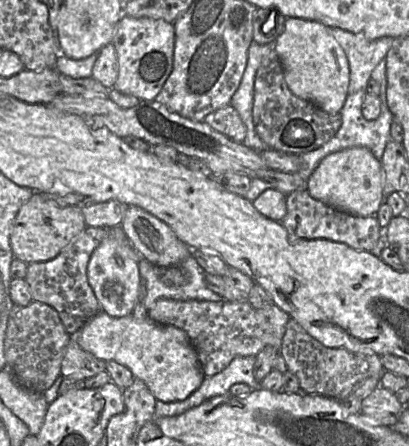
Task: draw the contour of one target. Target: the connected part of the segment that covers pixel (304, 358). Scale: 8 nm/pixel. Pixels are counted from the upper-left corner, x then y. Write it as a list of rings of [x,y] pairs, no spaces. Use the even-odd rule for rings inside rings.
[[[293,318],[287,322],[279,353],[286,362],[287,370],[297,377],[300,389],[304,393],[336,400],[343,400],[351,395],[351,388],[357,382],[367,377],[381,377],[385,370],[377,354],[354,353],[342,348],[325,347]]]

